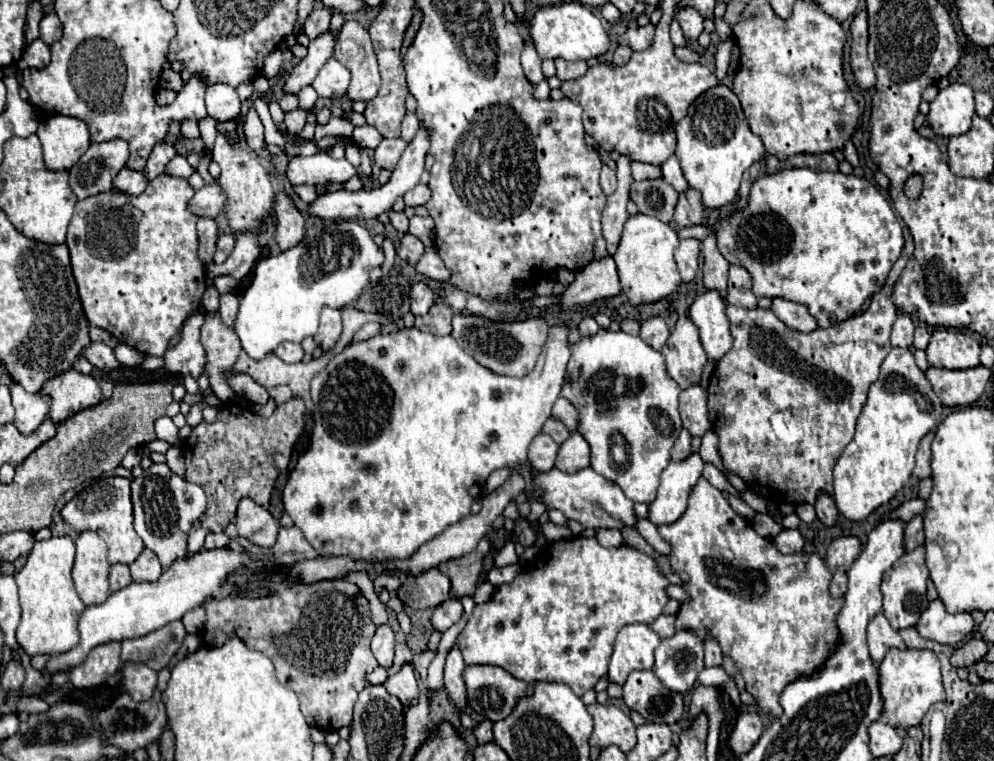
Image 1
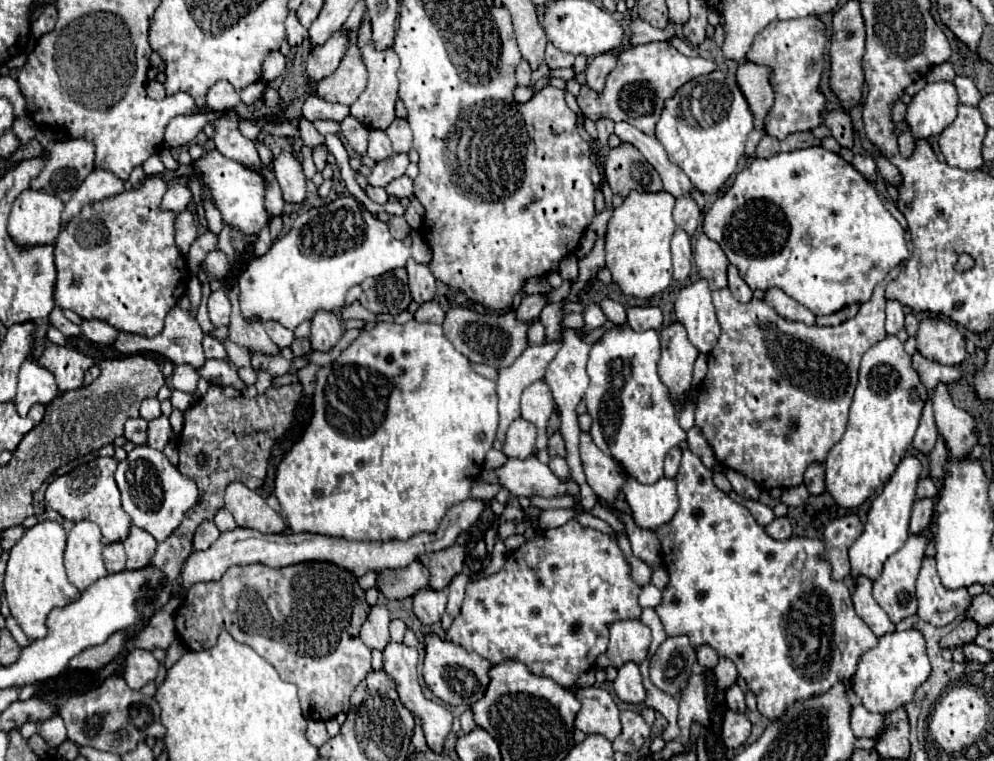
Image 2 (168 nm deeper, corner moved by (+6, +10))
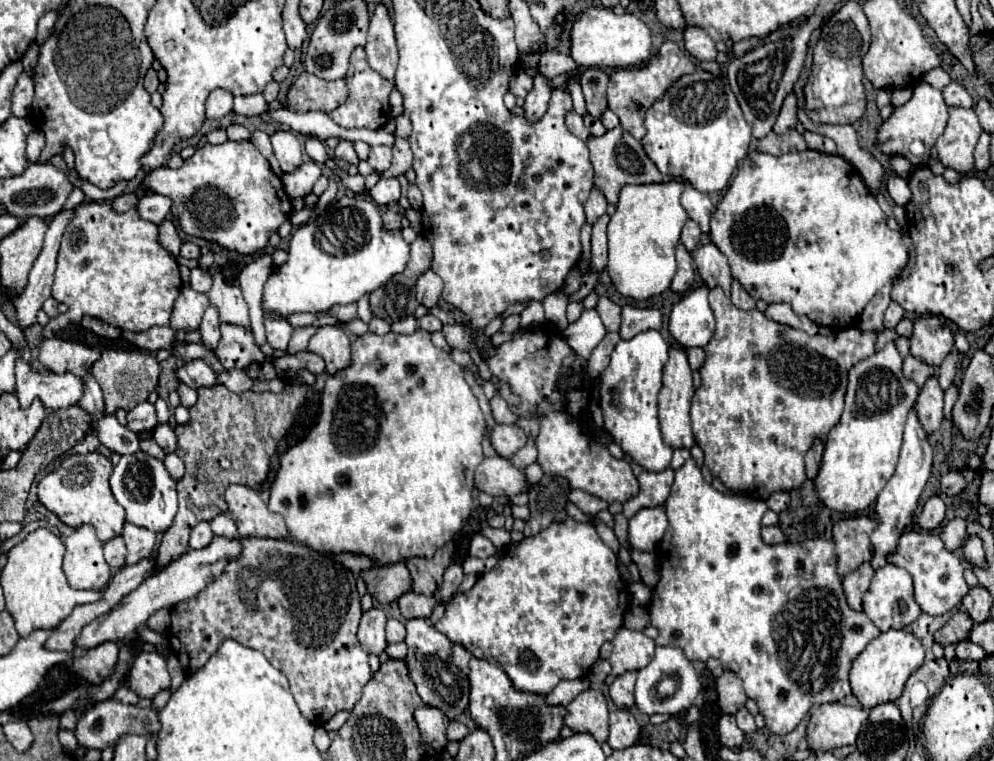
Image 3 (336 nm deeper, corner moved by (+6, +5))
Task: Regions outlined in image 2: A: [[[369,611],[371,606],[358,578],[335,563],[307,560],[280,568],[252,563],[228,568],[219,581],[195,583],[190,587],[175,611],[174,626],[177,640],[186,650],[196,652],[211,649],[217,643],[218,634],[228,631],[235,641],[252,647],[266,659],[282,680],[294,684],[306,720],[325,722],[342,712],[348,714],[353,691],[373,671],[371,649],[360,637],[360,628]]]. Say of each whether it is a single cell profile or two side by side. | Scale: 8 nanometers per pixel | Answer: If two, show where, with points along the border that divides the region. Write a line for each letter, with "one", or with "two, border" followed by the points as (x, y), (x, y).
A: one

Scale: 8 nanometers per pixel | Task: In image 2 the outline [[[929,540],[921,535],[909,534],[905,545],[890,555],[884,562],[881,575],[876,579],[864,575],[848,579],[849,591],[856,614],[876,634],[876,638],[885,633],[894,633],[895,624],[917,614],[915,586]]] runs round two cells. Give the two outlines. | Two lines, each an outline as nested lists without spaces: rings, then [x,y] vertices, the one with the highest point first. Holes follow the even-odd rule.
[[[909,534],[905,545],[886,559],[881,575],[873,580],[872,597],[874,597],[875,603],[882,607],[893,624],[900,623],[903,619],[917,614],[915,586],[928,542],[928,539],[919,534]]]
[[[858,575],[848,579],[848,586],[856,614],[872,629],[876,638],[885,633],[894,633],[895,624],[890,622],[888,615],[872,597],[873,580]]]

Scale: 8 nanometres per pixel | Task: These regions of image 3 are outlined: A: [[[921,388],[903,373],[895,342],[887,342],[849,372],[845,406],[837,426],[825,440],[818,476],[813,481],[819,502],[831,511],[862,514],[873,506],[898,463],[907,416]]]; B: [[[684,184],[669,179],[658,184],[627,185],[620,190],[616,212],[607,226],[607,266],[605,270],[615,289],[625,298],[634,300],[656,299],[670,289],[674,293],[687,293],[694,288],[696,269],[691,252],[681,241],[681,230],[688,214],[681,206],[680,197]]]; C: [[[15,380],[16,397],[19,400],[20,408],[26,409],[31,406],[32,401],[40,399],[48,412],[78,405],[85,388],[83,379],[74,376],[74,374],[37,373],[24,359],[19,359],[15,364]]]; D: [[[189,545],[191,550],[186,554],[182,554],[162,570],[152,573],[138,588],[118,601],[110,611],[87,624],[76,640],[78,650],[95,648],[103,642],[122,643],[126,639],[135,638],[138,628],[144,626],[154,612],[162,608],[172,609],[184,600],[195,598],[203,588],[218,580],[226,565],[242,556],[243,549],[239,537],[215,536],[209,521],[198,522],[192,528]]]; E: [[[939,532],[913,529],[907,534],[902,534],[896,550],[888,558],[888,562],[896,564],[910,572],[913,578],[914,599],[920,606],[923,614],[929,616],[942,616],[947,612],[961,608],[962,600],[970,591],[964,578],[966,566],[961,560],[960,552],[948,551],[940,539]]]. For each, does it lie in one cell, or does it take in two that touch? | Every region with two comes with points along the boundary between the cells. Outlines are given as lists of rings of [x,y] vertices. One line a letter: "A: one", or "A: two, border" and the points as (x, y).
A: one
B: two, border (680, 241), (674, 247), (676, 268), (670, 288)
C: one
D: two, border (214, 535), (208, 545), (191, 549)
E: one

